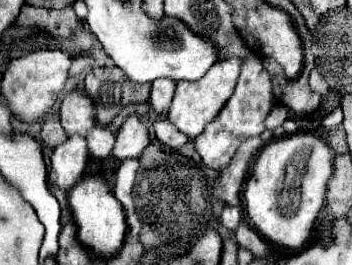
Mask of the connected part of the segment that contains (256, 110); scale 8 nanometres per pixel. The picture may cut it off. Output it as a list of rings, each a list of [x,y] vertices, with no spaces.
[[[249,56],[243,60],[241,76],[239,76],[233,96],[221,108],[219,116],[211,124],[207,124],[207,128],[197,138],[193,138],[195,150],[201,156],[203,164],[213,170],[225,168],[239,146],[239,136],[259,136],[265,130],[263,122],[271,106],[273,106],[273,92],[271,92],[269,74],[263,68],[263,62],[259,56]]]

